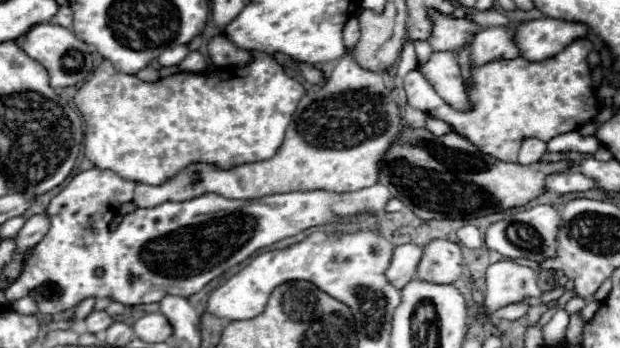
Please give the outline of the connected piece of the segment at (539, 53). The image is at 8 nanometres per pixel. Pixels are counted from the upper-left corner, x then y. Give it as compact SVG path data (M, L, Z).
M536 19L516 27L516 43L520 55L528 61L544 61L568 47L572 41L586 37L588 27L564 19Z

